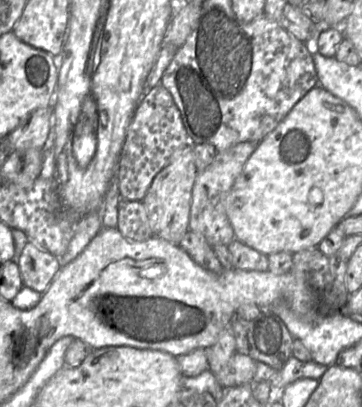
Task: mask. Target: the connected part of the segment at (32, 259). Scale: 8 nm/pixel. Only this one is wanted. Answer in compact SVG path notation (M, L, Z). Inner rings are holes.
M31 241L25 245L17 264L23 285L42 295L61 268L59 258Z

